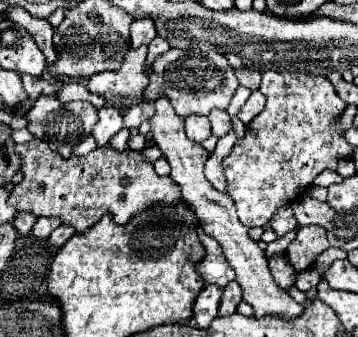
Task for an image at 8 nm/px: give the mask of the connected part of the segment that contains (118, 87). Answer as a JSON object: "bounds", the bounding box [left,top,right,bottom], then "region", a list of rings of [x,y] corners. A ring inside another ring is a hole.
{"bounds":[89,47,149,107],"region":[[[147,47],[129,49],[117,71],[97,73],[89,79],[89,91],[119,101],[125,107],[141,103],[141,93],[149,83],[149,77],[145,73],[147,71],[145,59],[147,59]]]}

